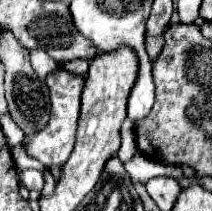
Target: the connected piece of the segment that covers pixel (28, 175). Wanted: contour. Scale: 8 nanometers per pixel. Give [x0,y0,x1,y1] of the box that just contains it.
[21,170,43,190]

